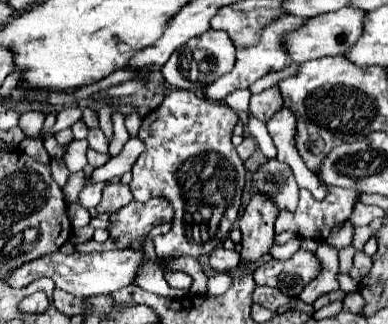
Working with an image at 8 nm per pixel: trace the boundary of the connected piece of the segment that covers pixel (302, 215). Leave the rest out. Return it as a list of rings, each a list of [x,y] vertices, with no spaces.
[[[329,187],[329,193],[323,201],[315,201],[313,195],[307,191],[307,189],[301,189],[299,191],[299,207],[295,213],[287,213],[287,211],[281,211],[277,221],[275,221],[275,231],[293,231],[297,237],[311,237],[311,239],[317,239],[317,241],[325,241],[331,233],[331,229],[339,223],[345,223],[351,213],[353,213],[353,207],[359,203],[359,191],[355,189],[341,189],[341,187]]]

